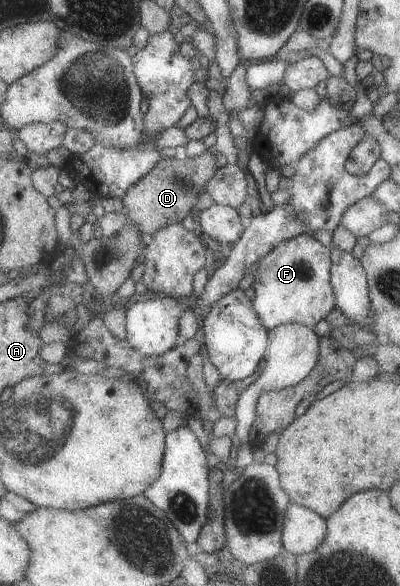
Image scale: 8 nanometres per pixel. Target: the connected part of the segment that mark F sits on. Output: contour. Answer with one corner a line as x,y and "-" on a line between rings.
304,233
278,245
254,268
253,287
257,296
254,309
269,331
284,324
301,324
313,328
336,308
336,296
331,282
333,254
322,245
315,233

